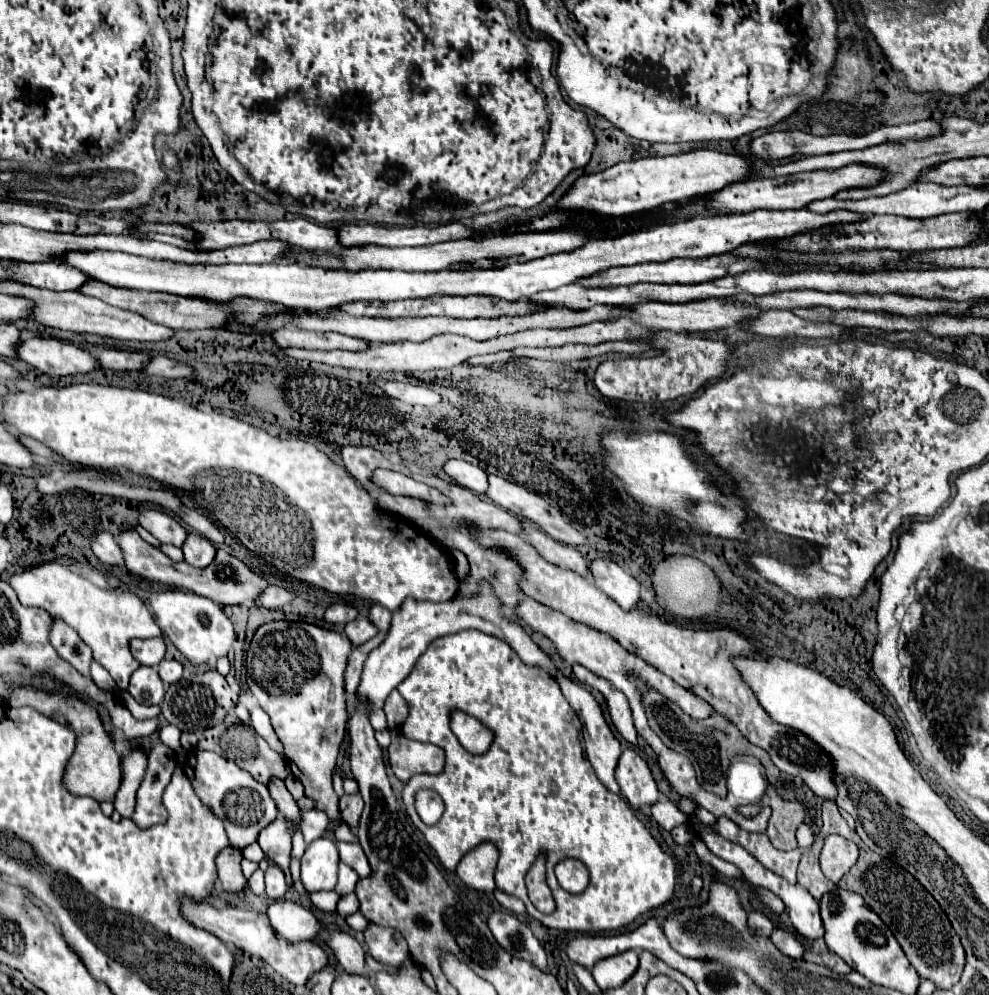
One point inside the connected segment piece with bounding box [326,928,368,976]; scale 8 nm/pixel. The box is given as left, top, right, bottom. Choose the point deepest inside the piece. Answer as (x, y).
(348, 952)

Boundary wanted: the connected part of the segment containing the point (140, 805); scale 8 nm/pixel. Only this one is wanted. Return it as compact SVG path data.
M156 744L148 754L148 772L140 784L136 796L136 812L132 820L140 828L150 828L158 822L166 822L167 811L162 804L164 786L168 786L170 776L176 768L176 754L164 744Z

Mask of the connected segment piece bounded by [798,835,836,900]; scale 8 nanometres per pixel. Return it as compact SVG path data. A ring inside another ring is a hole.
M816 837L812 848L803 852L800 860L800 866L798 866L798 884L802 884L806 890L810 890L810 894L820 900L822 894L830 892L832 888L836 888L834 882L830 882L822 870L820 870L819 864L819 852L823 846L823 837Z

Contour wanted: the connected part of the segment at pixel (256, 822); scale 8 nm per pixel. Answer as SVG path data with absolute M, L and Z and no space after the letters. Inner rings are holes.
M192 750L186 758L186 776L190 778L194 792L202 798L204 806L208 806L222 822L232 848L244 850L252 842L256 842L258 834L278 818L278 808L270 798L270 792L264 784L256 782L248 772L240 770L234 762L218 756L210 750Z

